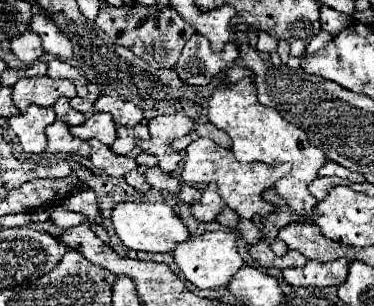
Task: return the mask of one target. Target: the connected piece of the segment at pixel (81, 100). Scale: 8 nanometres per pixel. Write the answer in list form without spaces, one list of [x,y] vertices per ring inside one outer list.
[[[89,85],[89,95],[87,95],[87,97],[73,97],[69,103],[71,103],[77,111],[87,113],[87,111],[91,111],[91,107],[93,107],[93,103],[95,103],[95,99],[97,99],[99,95],[101,95],[101,93],[97,91],[97,85]]]

